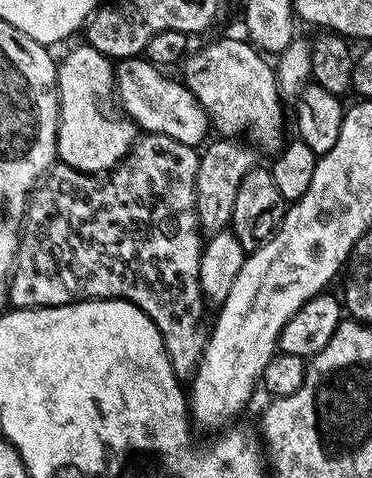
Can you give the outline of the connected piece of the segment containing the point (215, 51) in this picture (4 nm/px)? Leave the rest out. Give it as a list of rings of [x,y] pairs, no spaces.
[[[220,40],[204,52],[198,52],[194,57],[191,55],[184,64],[184,83],[206,111],[213,131],[215,128],[223,132],[226,138],[251,132],[256,139],[270,144],[278,136],[274,128],[282,124],[283,101],[278,90],[278,78],[271,61],[269,64],[266,61],[269,59],[259,49],[242,40]]]

